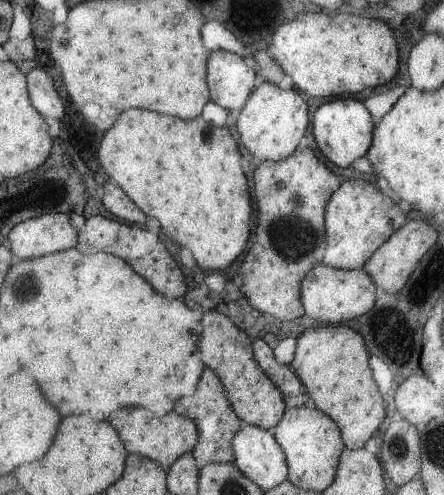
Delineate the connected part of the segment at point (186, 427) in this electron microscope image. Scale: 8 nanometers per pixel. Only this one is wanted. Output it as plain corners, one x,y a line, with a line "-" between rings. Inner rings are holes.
123,408
115,412
115,416
111,416
109,424
115,424
113,426
115,430
119,428
117,432
126,447
127,454
135,453
149,457
160,464
165,471
183,453
191,452
199,438
195,423
190,418
177,414
174,410
162,417
156,417
146,408

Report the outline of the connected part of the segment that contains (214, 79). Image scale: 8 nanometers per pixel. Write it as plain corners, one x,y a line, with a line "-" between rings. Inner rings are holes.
213,51
208,54
206,62
206,83
209,98
221,108
228,110
231,114
239,112
245,104
247,97
255,88
255,72
247,67
243,58
237,54
225,51

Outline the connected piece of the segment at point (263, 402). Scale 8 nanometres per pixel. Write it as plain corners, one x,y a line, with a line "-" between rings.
204,311
201,313
200,323
202,329
198,344
201,362
219,377
233,412
243,424
262,429
274,427
281,420
286,406
279,389
254,359
250,338
221,312

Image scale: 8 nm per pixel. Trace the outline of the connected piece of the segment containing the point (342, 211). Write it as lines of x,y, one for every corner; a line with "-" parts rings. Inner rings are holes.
357,179
341,180
325,207
326,247
321,264
334,269
361,269
375,249
405,222
404,214
379,185

